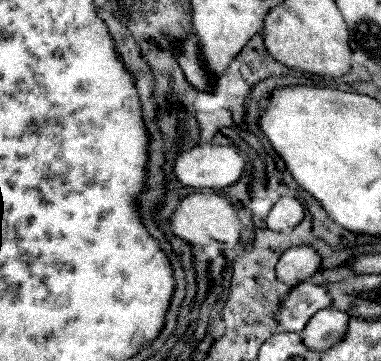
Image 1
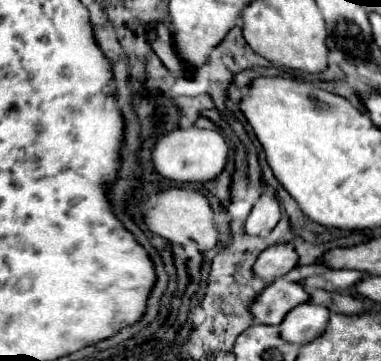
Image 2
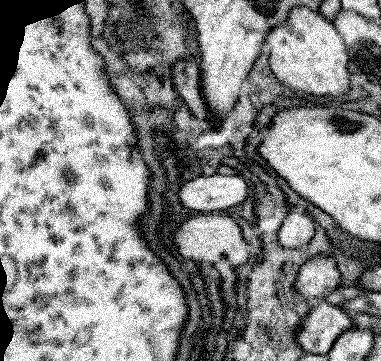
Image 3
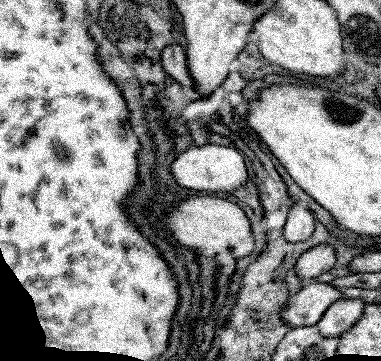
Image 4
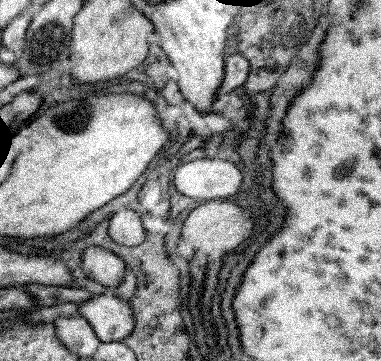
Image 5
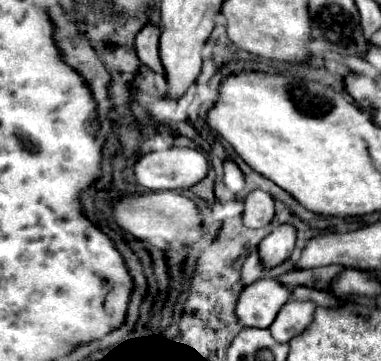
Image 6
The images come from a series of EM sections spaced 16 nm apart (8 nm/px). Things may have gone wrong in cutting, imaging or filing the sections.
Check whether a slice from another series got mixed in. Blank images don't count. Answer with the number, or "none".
none

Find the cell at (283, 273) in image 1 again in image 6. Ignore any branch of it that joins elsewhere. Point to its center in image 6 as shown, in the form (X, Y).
(278, 247)

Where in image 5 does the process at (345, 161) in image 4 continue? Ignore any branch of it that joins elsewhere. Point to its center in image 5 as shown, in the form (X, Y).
(39, 183)

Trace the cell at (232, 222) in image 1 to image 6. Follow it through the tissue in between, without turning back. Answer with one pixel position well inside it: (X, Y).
(167, 215)

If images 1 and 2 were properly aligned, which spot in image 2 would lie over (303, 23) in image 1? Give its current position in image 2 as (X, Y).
(283, 20)

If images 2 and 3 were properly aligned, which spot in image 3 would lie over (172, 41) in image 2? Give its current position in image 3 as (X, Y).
(202, 82)

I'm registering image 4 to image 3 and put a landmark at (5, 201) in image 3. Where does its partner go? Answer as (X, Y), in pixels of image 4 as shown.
(2, 185)

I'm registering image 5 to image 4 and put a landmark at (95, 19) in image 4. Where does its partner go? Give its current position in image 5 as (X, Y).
(315, 21)

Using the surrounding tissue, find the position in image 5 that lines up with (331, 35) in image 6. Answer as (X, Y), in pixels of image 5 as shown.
(53, 53)

